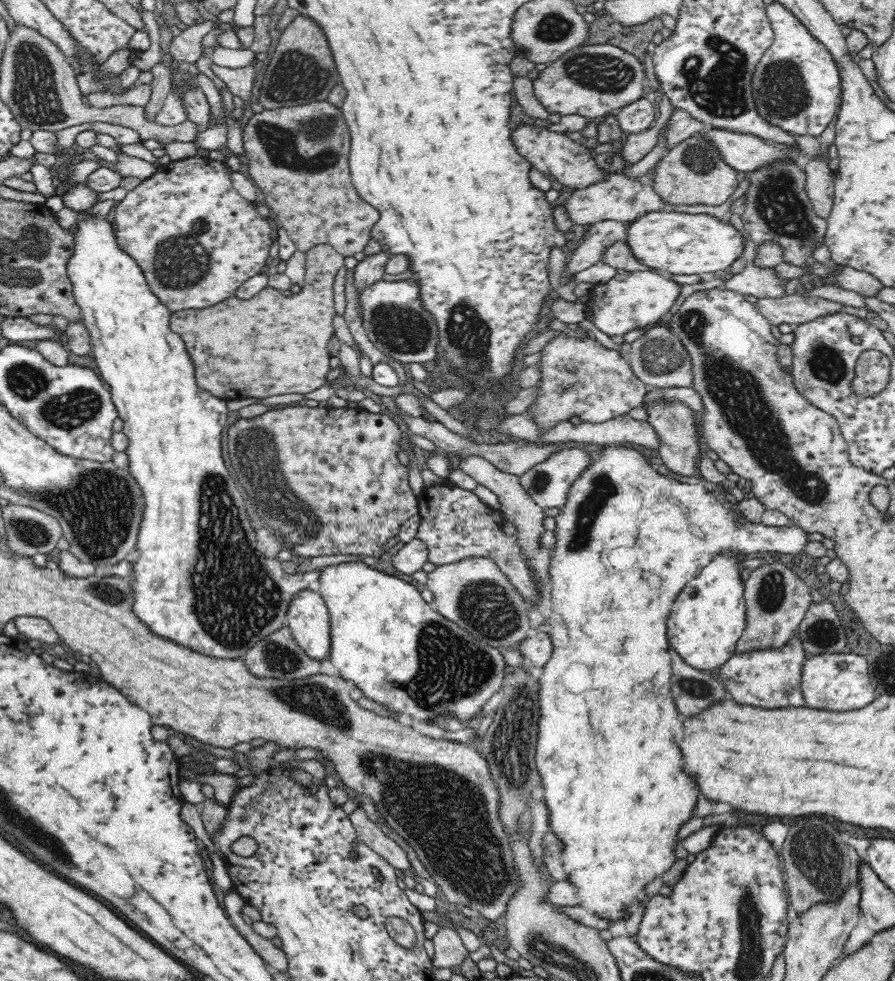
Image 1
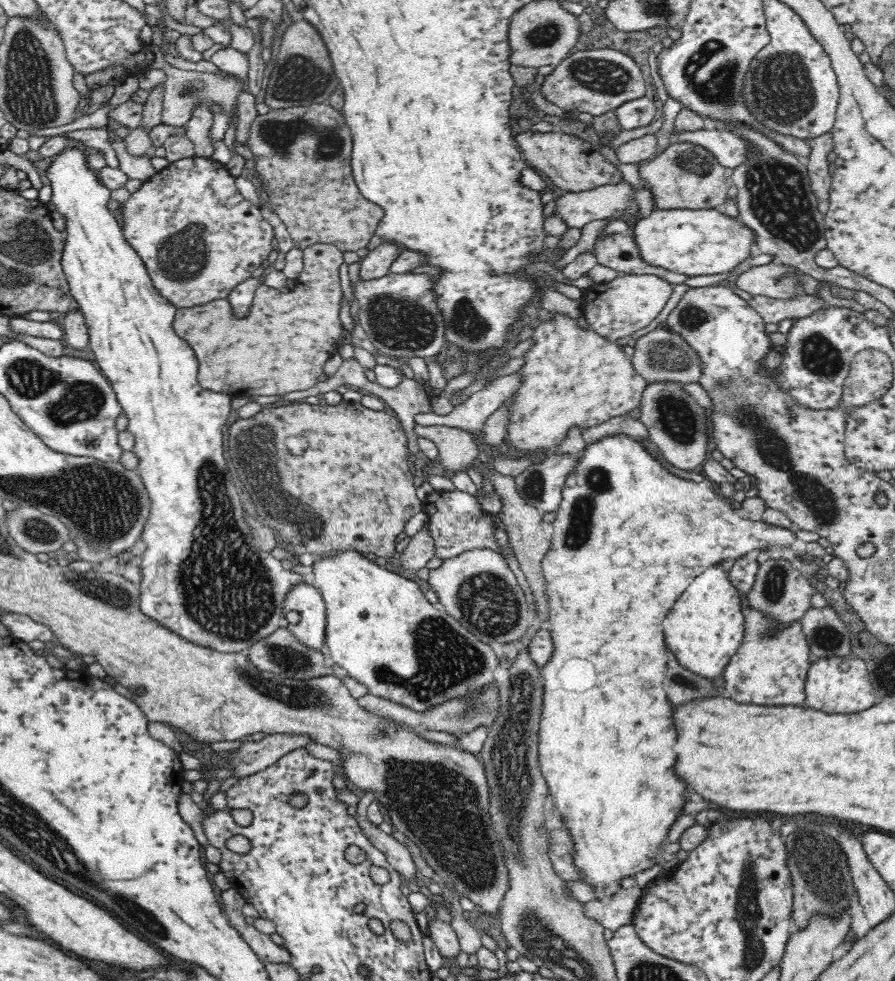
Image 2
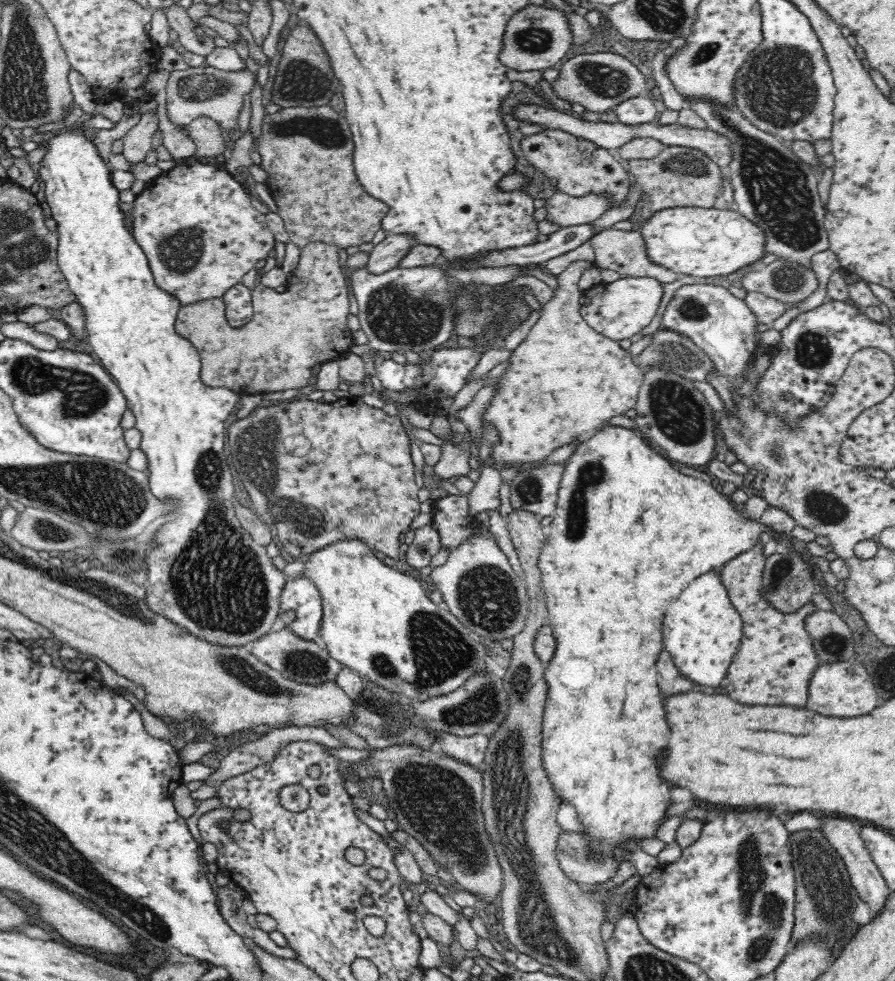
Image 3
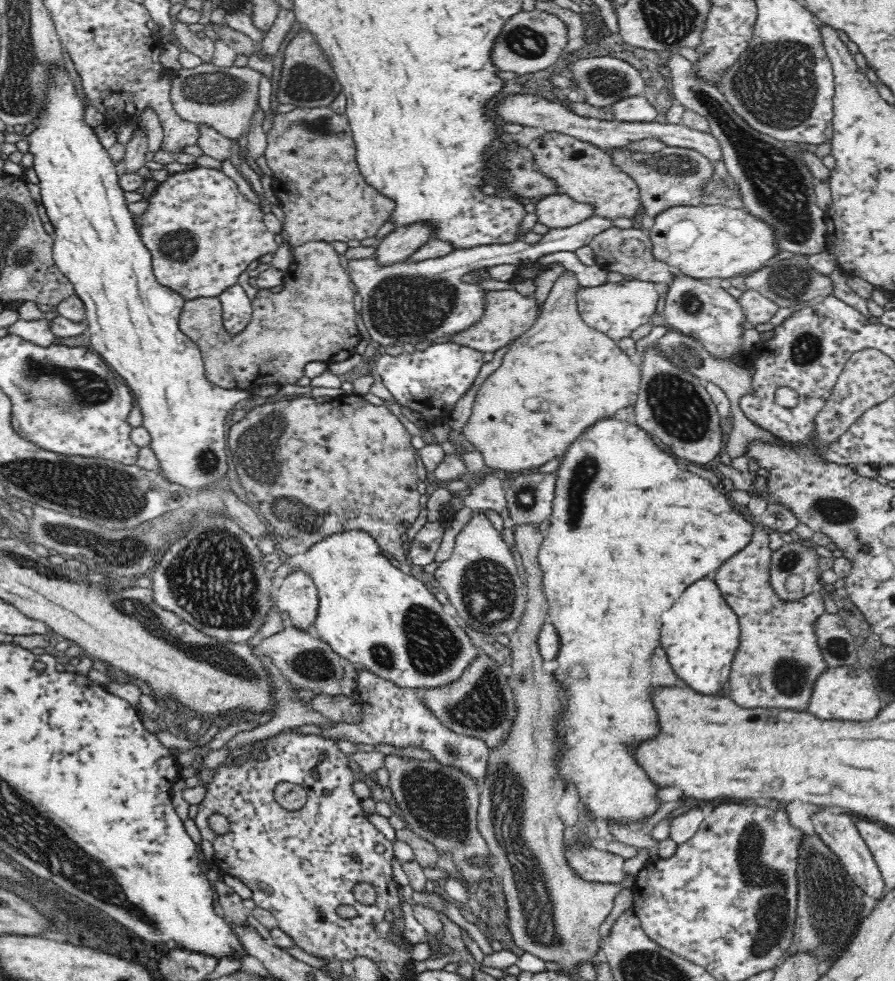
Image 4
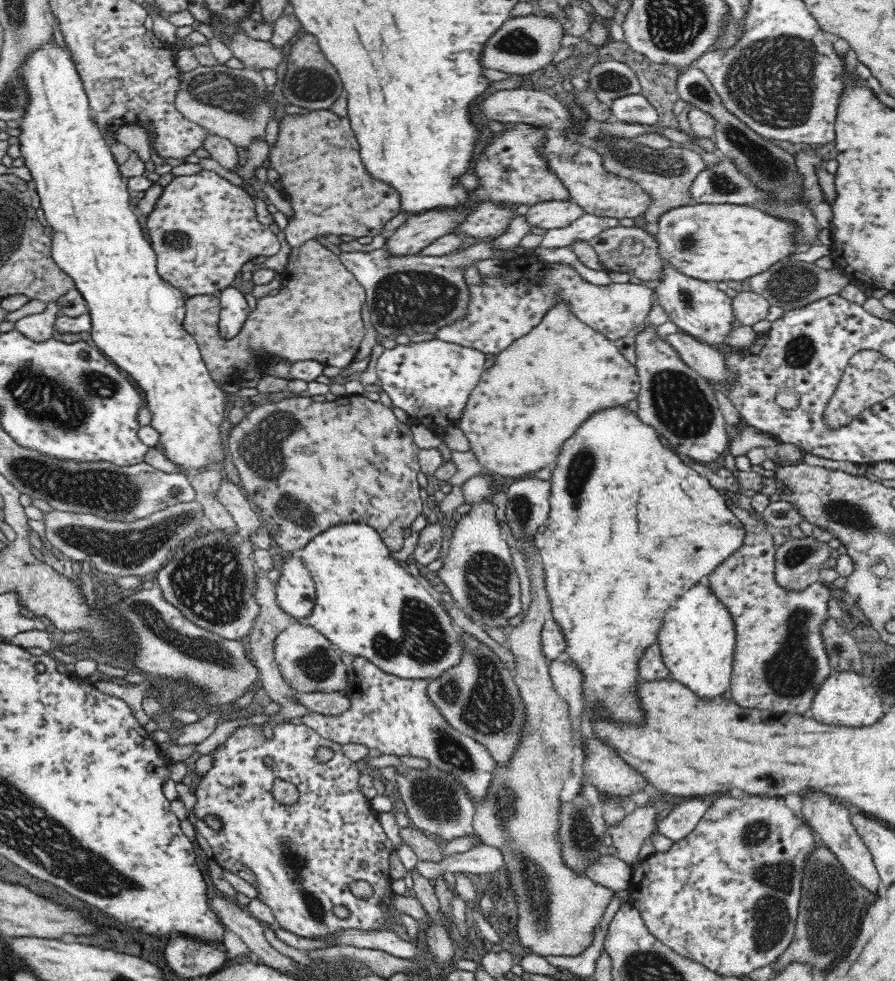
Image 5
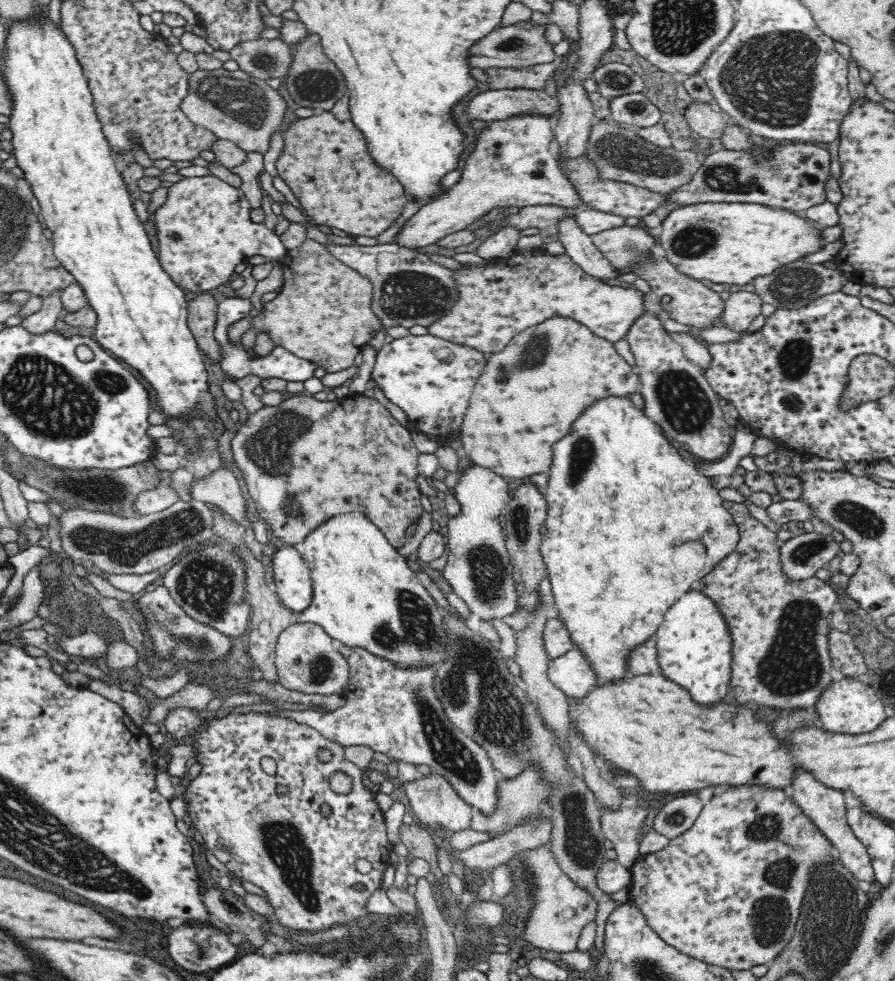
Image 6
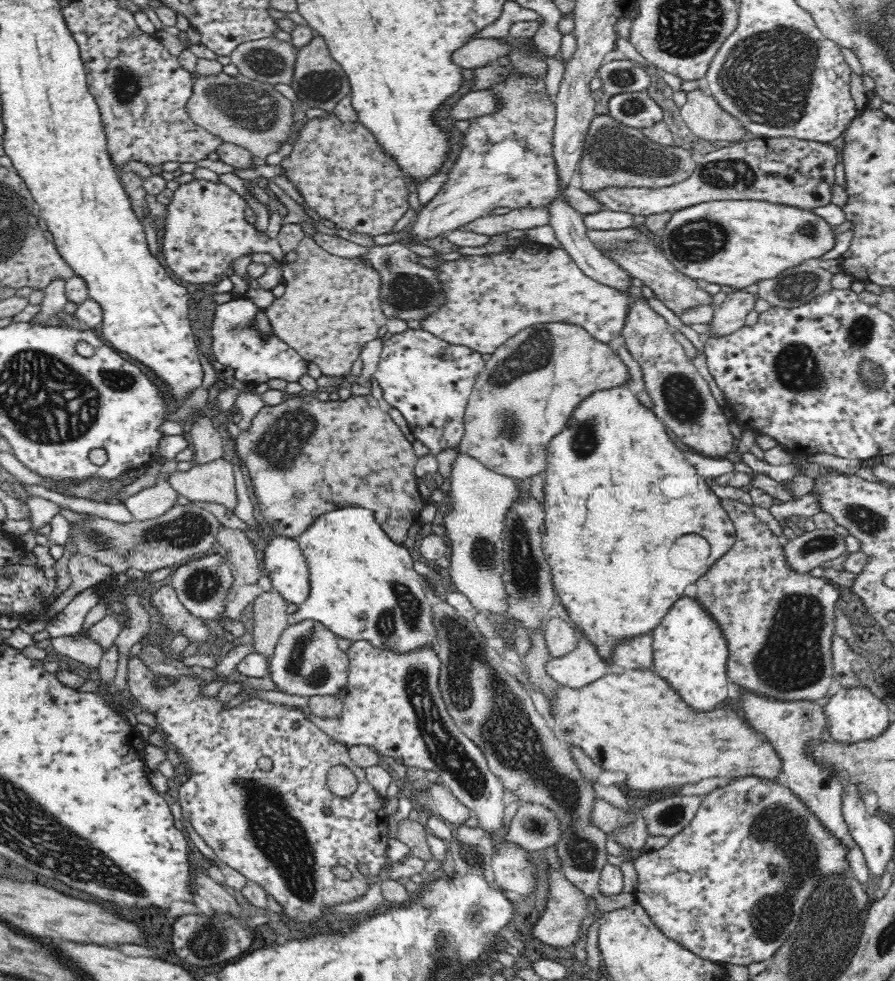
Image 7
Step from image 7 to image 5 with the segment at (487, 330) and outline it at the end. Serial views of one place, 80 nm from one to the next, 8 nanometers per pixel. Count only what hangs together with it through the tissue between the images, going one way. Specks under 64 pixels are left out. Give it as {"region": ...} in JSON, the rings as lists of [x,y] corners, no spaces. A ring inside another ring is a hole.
{"region":[[[534,254],[502,259],[502,271],[497,275],[478,273],[481,284],[467,284],[469,301],[464,314],[454,322],[436,328],[436,339],[496,354],[540,324],[553,306],[566,303],[570,312],[584,324],[615,341],[631,335],[639,324],[647,321],[652,306],[653,290],[648,286],[631,283],[596,286],[582,279],[571,264],[546,262]]]}

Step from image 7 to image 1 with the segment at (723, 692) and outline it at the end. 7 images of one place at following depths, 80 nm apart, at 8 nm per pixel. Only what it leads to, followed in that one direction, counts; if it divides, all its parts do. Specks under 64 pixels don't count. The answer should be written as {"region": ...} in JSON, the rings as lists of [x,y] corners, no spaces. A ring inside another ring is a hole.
{"region":[[[718,555],[694,579],[684,586],[676,598],[668,618],[668,642],[684,658],[684,663],[712,674],[720,670],[736,654],[738,642],[746,630],[744,585],[738,571],[741,557]]]}

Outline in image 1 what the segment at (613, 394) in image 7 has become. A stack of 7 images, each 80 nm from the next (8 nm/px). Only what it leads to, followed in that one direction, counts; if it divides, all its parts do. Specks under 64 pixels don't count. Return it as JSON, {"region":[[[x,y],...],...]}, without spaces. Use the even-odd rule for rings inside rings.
{"region":[[[605,444],[590,449],[592,462],[588,464],[588,468],[582,470],[578,479],[570,484],[566,502],[560,508],[558,515],[555,516],[556,528],[553,532],[556,542],[554,542],[548,566],[553,613],[546,625],[554,650],[551,660],[548,660],[548,663],[542,668],[544,672],[539,678],[541,711],[535,764],[540,776],[542,776],[540,795],[550,809],[552,830],[565,844],[561,854],[561,863],[566,871],[567,879],[577,888],[580,899],[579,906],[596,913],[596,915],[613,918],[613,927],[610,927],[609,930],[613,935],[620,935],[625,932],[625,909],[628,909],[631,914],[637,909],[638,902],[648,902],[642,898],[644,886],[650,884],[656,876],[661,878],[662,874],[672,866],[672,862],[677,859],[672,850],[676,844],[680,843],[676,837],[678,828],[690,816],[694,815],[692,810],[694,810],[696,798],[698,798],[698,788],[696,788],[694,780],[682,770],[682,752],[678,748],[678,742],[684,738],[684,726],[682,726],[682,720],[678,720],[678,710],[674,706],[670,684],[668,684],[670,672],[672,672],[672,668],[670,668],[672,656],[670,656],[668,636],[666,636],[666,618],[672,612],[672,602],[682,592],[682,588],[690,580],[694,580],[716,556],[734,554],[741,557],[741,554],[747,555],[757,552],[771,552],[773,554],[782,552],[794,555],[804,551],[804,546],[808,542],[808,534],[796,525],[776,527],[740,518],[729,509],[728,504],[719,495],[712,492],[711,487],[704,481],[697,484],[685,483],[660,474],[657,467],[633,447],[626,447],[623,444]]]}

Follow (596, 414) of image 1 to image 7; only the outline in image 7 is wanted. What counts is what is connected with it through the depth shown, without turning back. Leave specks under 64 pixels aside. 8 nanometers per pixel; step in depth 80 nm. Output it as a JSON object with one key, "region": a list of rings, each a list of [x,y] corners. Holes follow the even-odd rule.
{"region":[[[563,322],[540,323],[525,328],[496,348],[491,354],[490,359],[485,362],[483,370],[480,371],[480,374],[477,376],[465,410],[465,432],[459,444],[458,451],[473,456],[476,460],[484,464],[486,468],[492,469],[494,472],[504,476],[530,480],[530,478],[536,474],[543,475],[547,466],[547,444],[552,440],[552,437],[564,429],[568,418],[570,418],[572,414],[572,410],[576,408],[576,404],[578,404],[580,400],[584,400],[588,394],[592,394],[592,392],[596,392],[596,390],[600,390],[600,388],[614,388],[614,386],[620,386],[620,384],[624,384],[624,382],[630,382],[628,368],[624,365],[624,362],[622,362],[618,355],[612,354],[608,343],[596,341],[596,339],[588,335],[588,332],[586,332],[584,328]]]}

